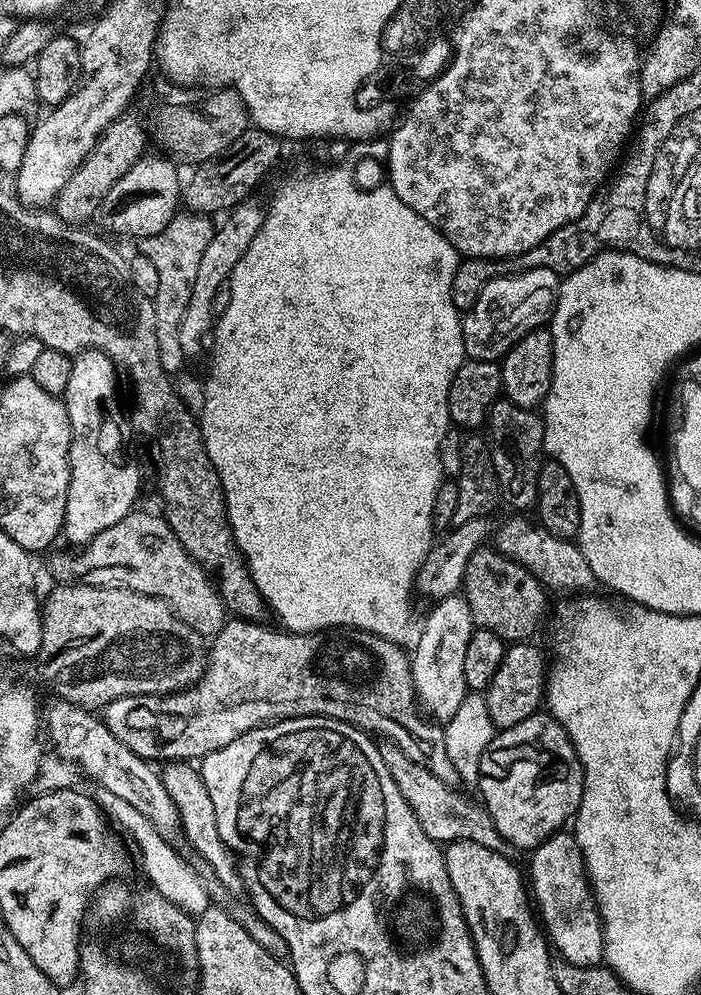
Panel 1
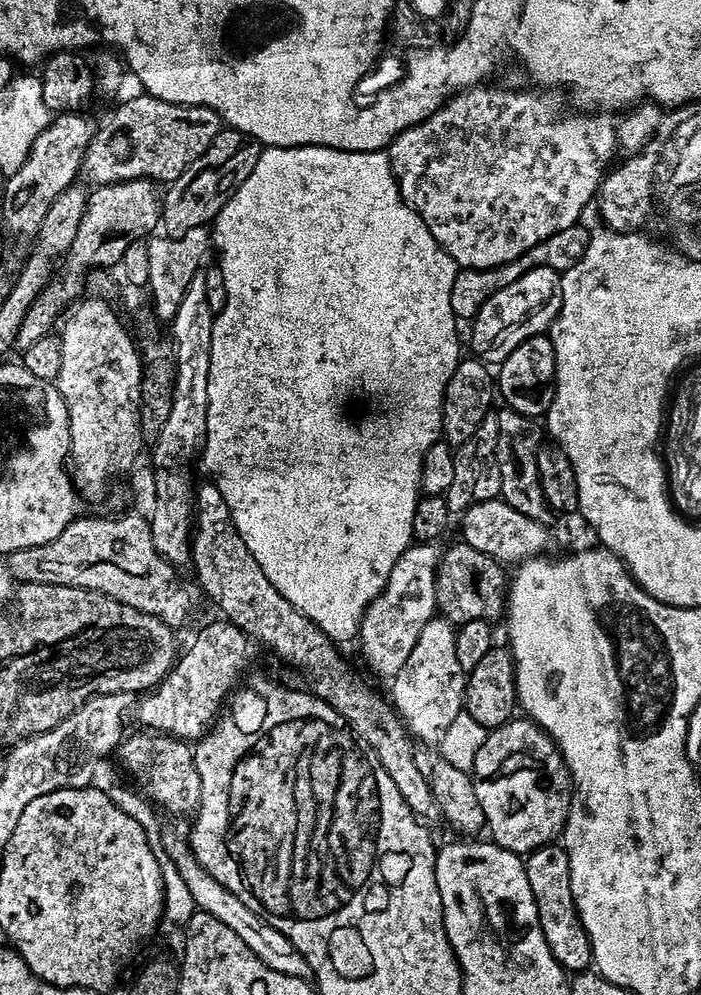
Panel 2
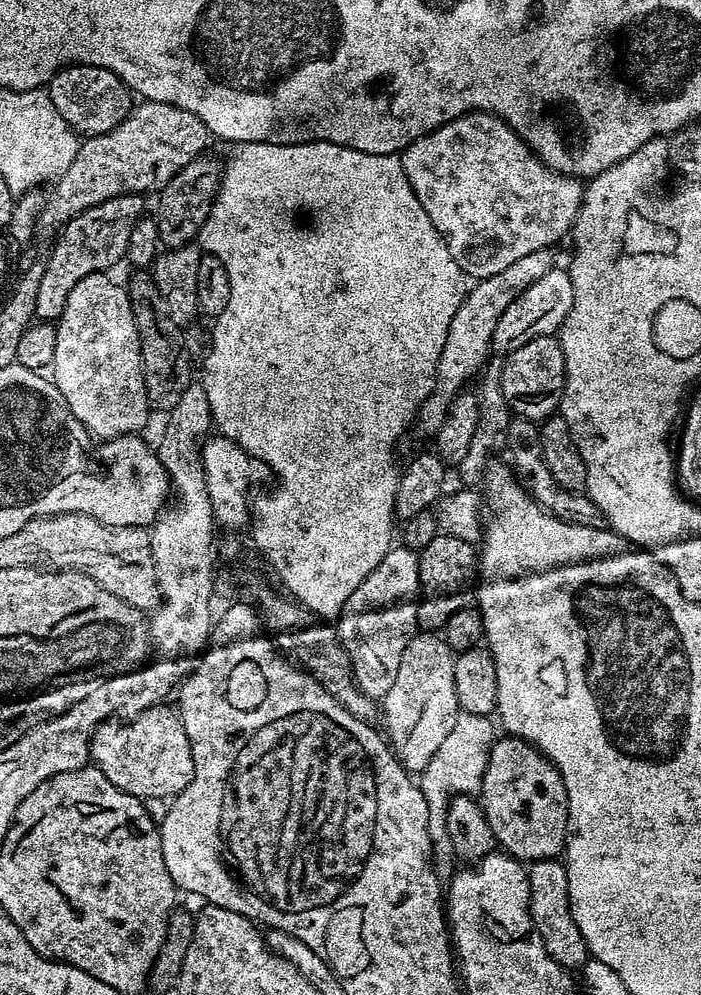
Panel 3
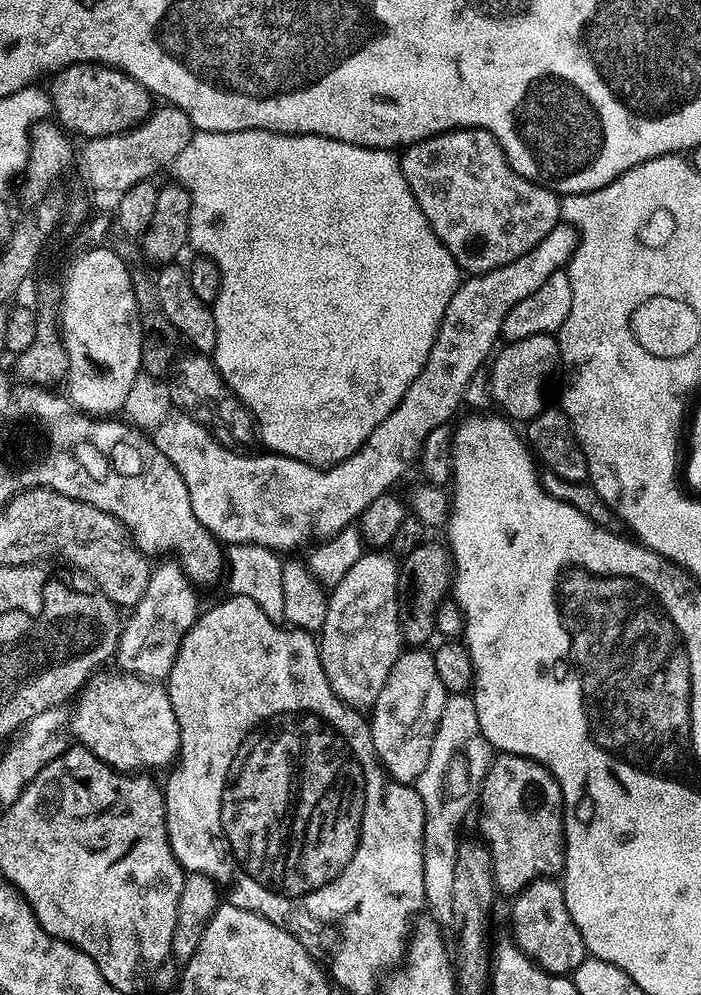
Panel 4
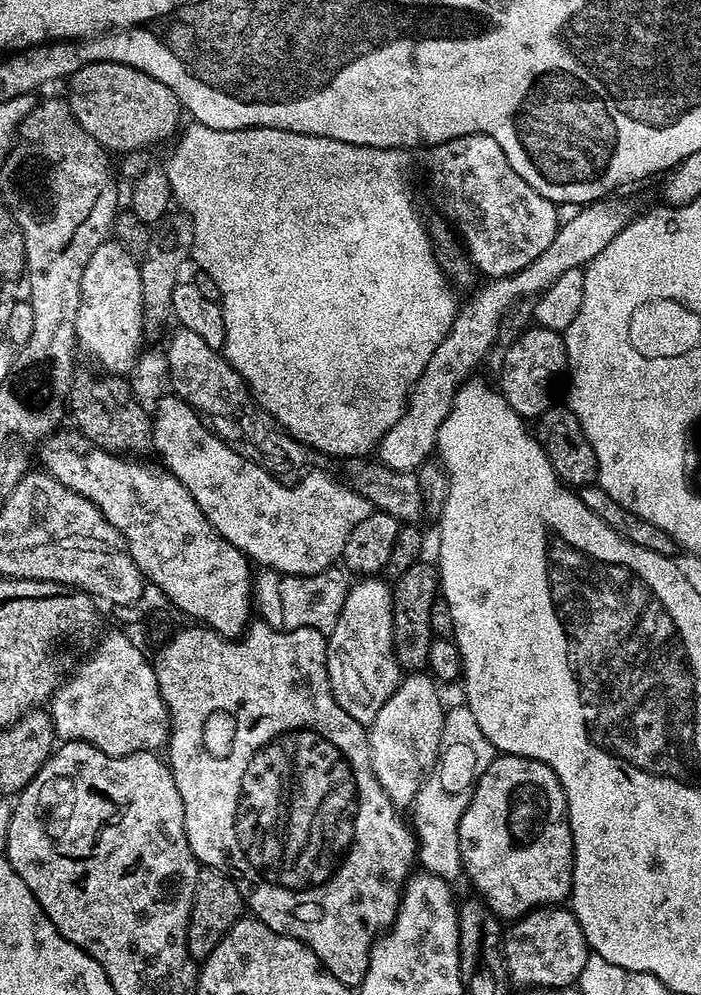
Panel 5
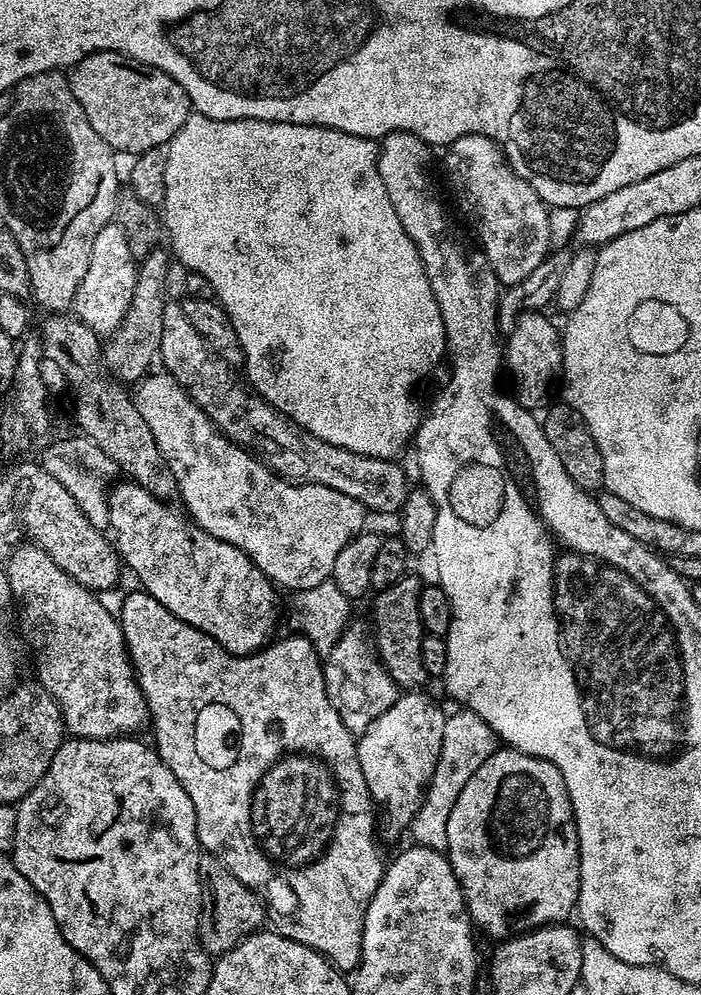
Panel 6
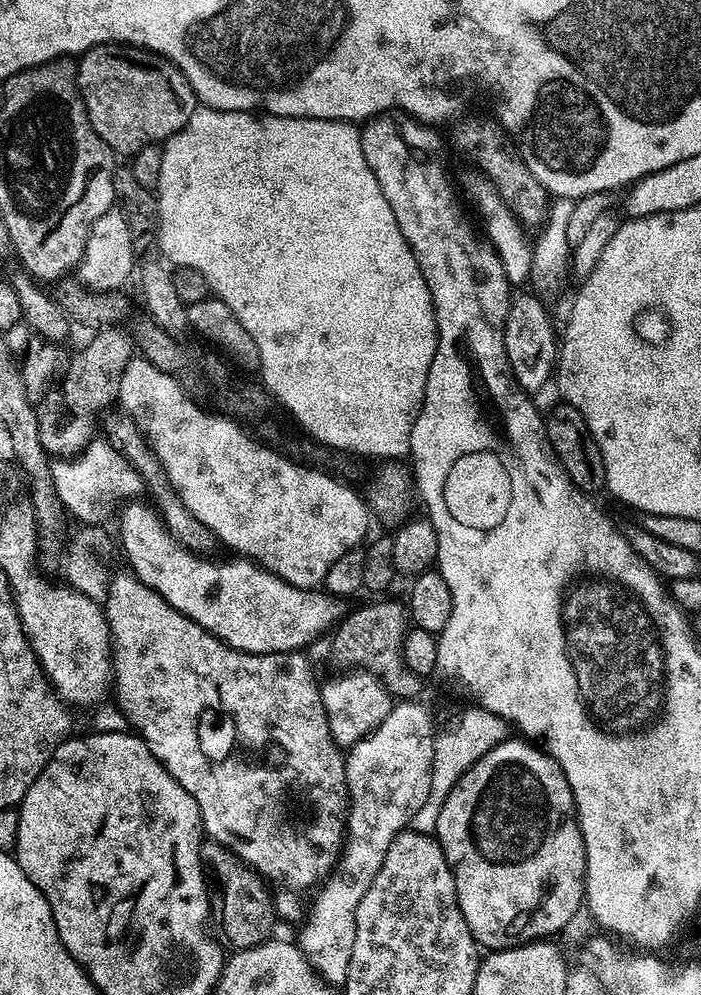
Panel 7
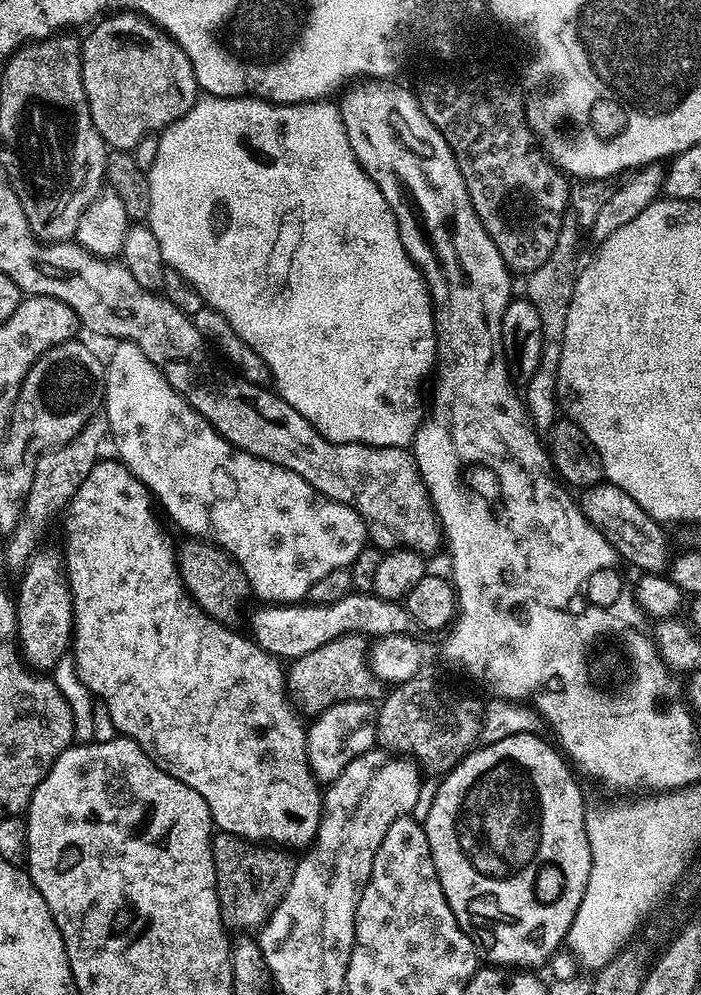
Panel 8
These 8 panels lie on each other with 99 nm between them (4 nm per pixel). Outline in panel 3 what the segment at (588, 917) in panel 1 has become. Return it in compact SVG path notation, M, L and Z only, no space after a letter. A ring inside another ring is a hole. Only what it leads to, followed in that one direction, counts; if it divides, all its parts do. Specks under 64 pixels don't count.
M559 859L535 861L527 869L528 895L526 903L532 916L532 924L536 928L535 935L544 943L544 949L553 956L566 970L583 969L590 959L590 953L582 930L578 930L578 922L574 922L574 914L568 897L568 869Z

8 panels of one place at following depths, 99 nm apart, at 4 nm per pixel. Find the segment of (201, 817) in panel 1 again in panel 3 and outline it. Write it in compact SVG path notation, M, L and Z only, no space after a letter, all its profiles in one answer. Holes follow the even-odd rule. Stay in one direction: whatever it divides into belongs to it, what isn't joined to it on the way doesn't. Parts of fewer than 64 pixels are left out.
M168 706L147 708L131 722L102 722L92 733L90 760L118 790L131 796L160 800L186 790L194 774L194 758L179 715Z

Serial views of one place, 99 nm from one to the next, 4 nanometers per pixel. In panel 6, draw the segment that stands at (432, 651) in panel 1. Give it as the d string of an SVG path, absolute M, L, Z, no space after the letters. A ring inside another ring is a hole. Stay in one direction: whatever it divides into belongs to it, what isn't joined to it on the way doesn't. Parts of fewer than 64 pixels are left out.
M408 690L397 695L394 706L386 710L365 732L359 733L356 753L362 768L362 778L366 780L368 793L377 805L388 804L388 824L392 828L407 829L411 825L424 793L428 791L436 763L442 750L442 730L444 729L445 709L442 710L420 690Z

